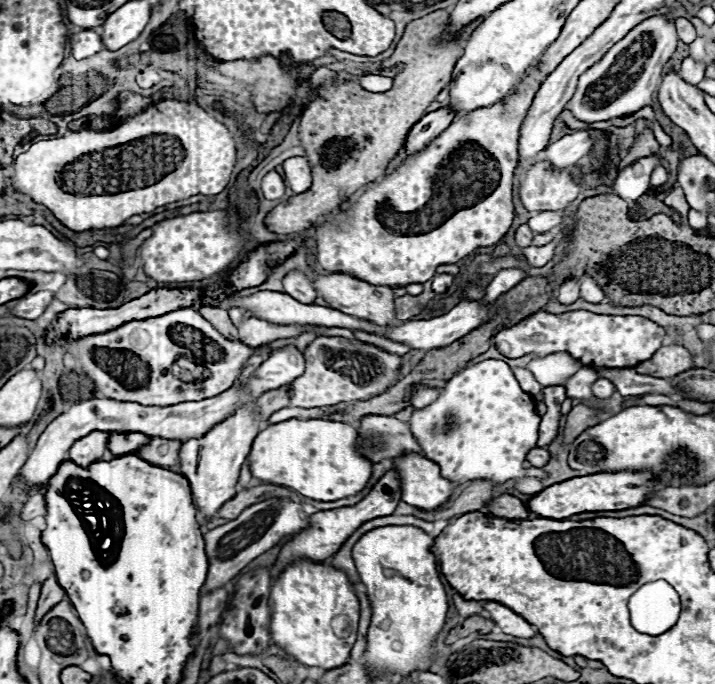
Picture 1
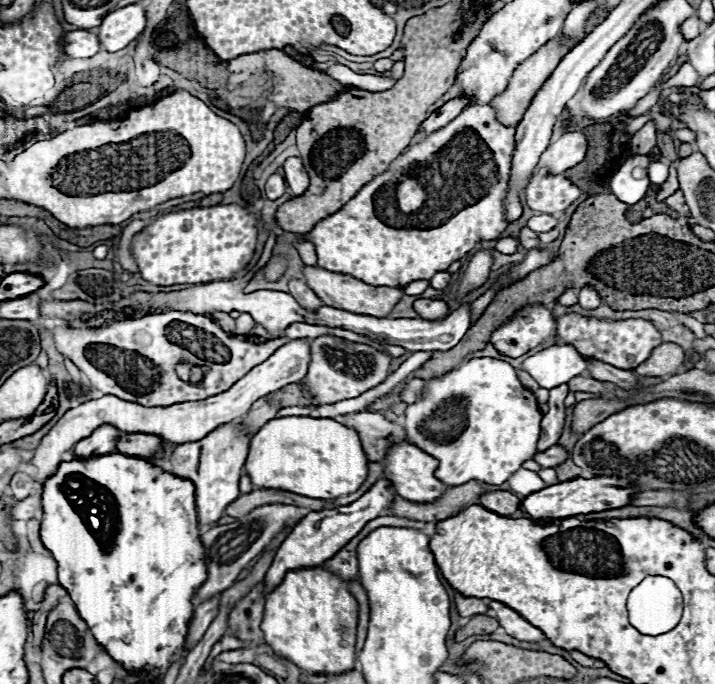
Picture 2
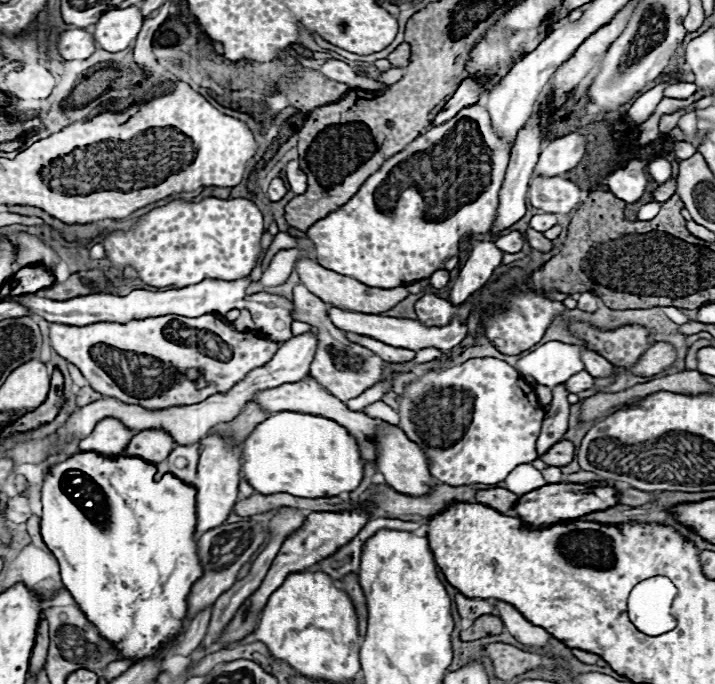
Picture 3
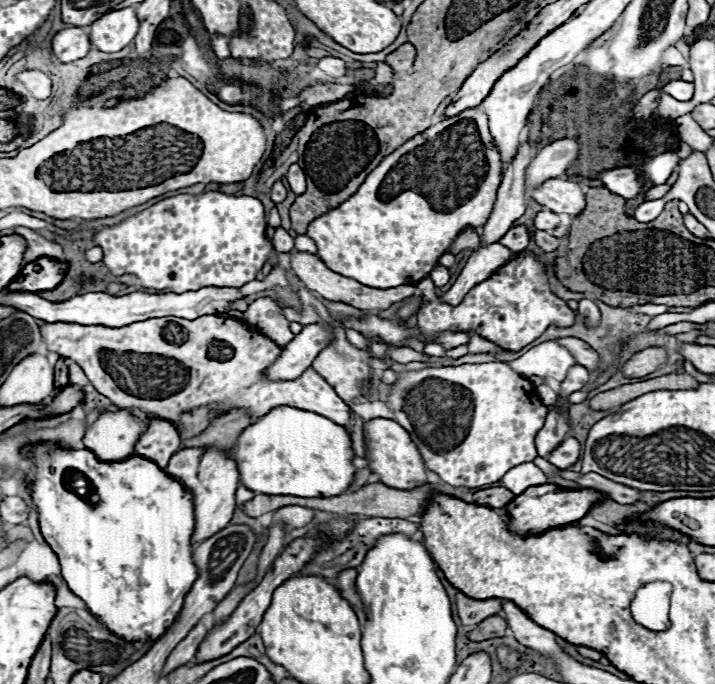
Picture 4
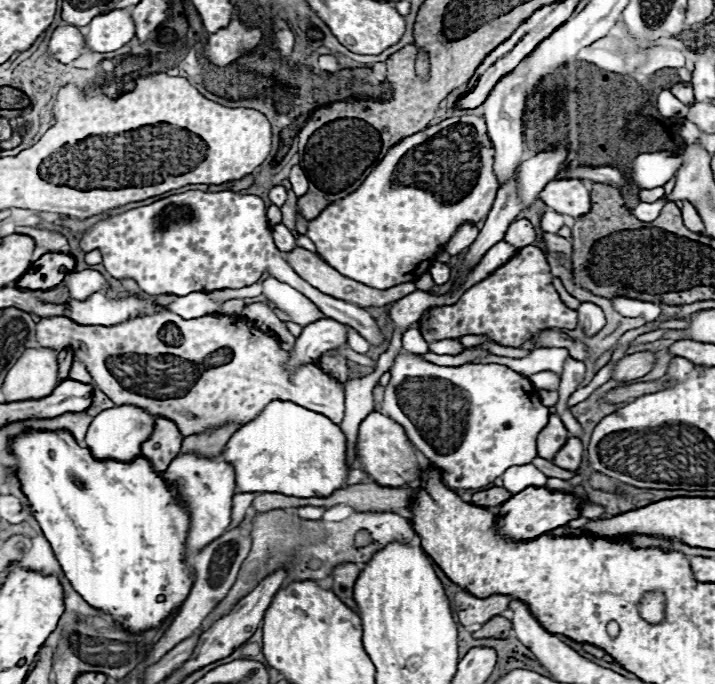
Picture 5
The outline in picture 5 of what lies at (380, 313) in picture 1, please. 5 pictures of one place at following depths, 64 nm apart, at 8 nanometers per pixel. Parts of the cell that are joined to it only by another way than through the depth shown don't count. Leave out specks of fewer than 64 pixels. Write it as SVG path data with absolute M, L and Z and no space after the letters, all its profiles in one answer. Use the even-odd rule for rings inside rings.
M294 248L290 252L284 252L284 258L286 262L294 268L294 272L306 280L310 286L314 286L316 290L328 294L328 296L336 296L338 300L348 300L352 304L358 304L360 308L370 308L370 306L386 306L386 304L392 304L392 302L398 302L400 298L412 294L416 290L414 282L406 282L406 284L398 284L394 288L388 288L388 290L374 290L374 288L368 288L352 278L346 278L342 276L340 272L336 272L334 268L330 268L318 254L310 252L310 250L304 250L304 248Z

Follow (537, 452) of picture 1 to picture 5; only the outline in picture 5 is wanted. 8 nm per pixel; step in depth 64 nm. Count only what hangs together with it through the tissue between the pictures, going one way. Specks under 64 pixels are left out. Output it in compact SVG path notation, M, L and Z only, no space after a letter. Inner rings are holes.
M568 438L568 442L558 450L558 454L552 460L556 466L564 468L564 470L572 470L576 472L580 468L582 462L582 444L578 438Z

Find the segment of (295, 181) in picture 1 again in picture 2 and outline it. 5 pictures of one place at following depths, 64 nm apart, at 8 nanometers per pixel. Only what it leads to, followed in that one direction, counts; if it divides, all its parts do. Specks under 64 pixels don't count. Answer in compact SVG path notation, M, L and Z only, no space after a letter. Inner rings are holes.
M296 156L288 158L284 162L284 172L286 172L284 178L288 182L288 188L292 190L294 196L300 196L302 192L306 192L306 188L308 188L308 172L306 172L300 158L296 158Z

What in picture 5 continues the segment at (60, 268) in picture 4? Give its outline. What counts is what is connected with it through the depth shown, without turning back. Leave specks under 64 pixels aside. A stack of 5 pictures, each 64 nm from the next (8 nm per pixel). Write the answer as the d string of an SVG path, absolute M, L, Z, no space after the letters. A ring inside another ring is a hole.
M44 254L36 260L24 276L16 282L16 288L28 290L50 290L58 286L68 272L74 270L74 258L68 254Z

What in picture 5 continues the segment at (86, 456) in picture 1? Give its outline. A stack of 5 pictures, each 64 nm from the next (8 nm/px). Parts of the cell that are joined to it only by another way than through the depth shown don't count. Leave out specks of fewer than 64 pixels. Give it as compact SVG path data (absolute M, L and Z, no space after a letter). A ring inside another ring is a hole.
M128 404L108 408L92 420L88 434L86 434L86 444L88 444L90 452L100 460L106 460L106 458L122 460L122 462L134 460L140 456L140 444L150 436L150 428L156 418L158 416L152 416L146 410L136 408L136 406L128 406Z

